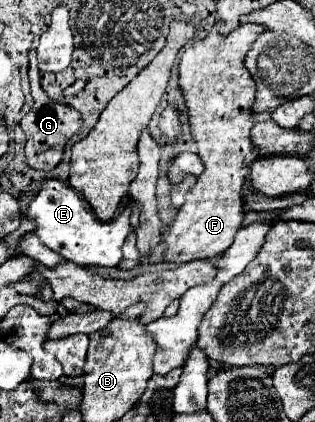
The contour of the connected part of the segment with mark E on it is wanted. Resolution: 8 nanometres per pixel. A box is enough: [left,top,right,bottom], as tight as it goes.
[27,180,135,266]

